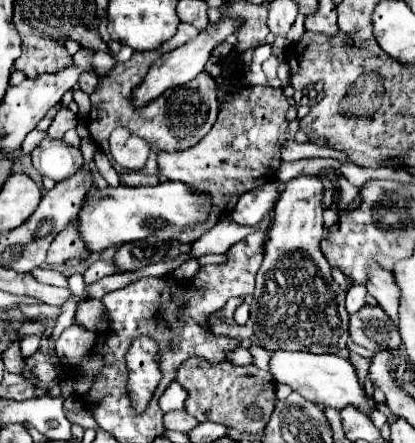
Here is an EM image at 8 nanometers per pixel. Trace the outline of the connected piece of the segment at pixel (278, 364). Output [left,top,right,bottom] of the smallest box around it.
[269,350,375,414]

